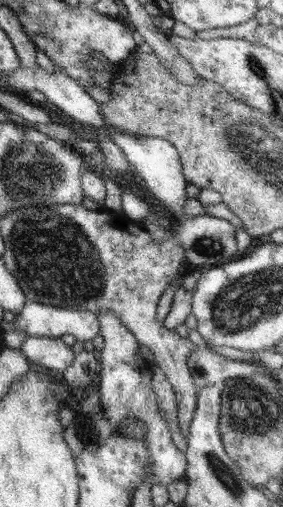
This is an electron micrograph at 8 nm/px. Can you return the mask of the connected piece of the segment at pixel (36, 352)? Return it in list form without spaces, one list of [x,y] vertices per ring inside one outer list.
[[[28,336],[20,347],[22,353],[31,361],[42,367],[48,367],[56,376],[72,364],[74,351],[59,338]]]

